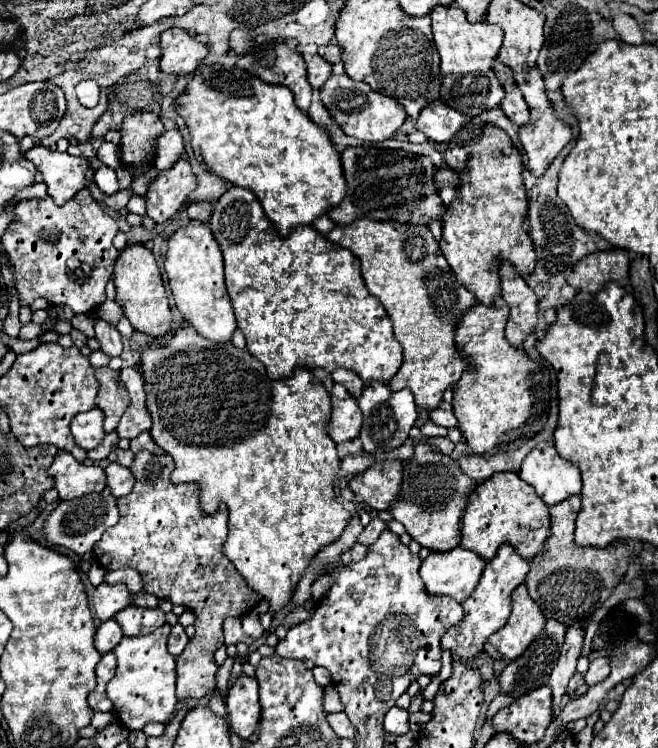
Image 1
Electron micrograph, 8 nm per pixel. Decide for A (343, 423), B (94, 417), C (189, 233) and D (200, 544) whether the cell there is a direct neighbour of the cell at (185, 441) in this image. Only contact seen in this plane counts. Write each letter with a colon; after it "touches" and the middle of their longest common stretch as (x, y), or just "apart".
A: touches (328, 420)
B: apart
C: touches (203, 336)
D: touches (210, 513)

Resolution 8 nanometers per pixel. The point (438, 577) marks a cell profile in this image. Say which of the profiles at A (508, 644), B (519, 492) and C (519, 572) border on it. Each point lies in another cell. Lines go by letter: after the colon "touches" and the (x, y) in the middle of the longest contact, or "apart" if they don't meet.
A: apart
B: touches (473, 552)
C: touches (476, 585)

